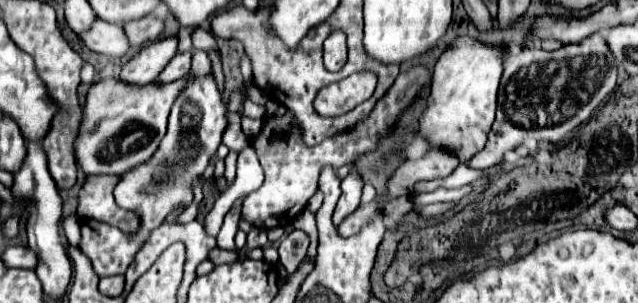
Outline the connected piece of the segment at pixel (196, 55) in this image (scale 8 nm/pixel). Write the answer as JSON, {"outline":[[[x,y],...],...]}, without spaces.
{"outline":[[[193,50],[193,66],[191,66],[191,76],[197,78],[197,76],[207,76],[211,74],[213,68],[211,68],[211,60],[205,52],[201,50]]]}

